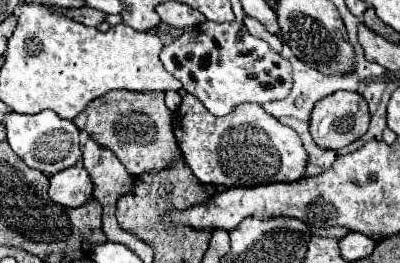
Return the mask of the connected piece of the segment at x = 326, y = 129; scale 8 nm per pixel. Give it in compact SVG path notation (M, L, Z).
M336 92L330 94L330 98L322 98L318 106L314 106L312 116L310 116L310 134L316 142L318 148L322 150L340 150L348 146L350 142L358 140L360 136L366 134L370 122L370 112L366 100L356 94L356 92Z

